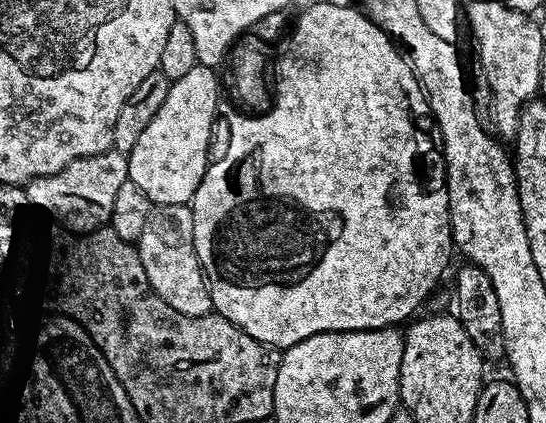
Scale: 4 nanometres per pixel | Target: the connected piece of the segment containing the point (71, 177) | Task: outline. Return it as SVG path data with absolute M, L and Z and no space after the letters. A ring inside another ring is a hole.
M110 150L87 158L79 158L50 176L40 176L24 185L25 197L36 211L60 222L77 234L104 229L111 218L111 206L119 186L129 180L129 158L126 153Z

